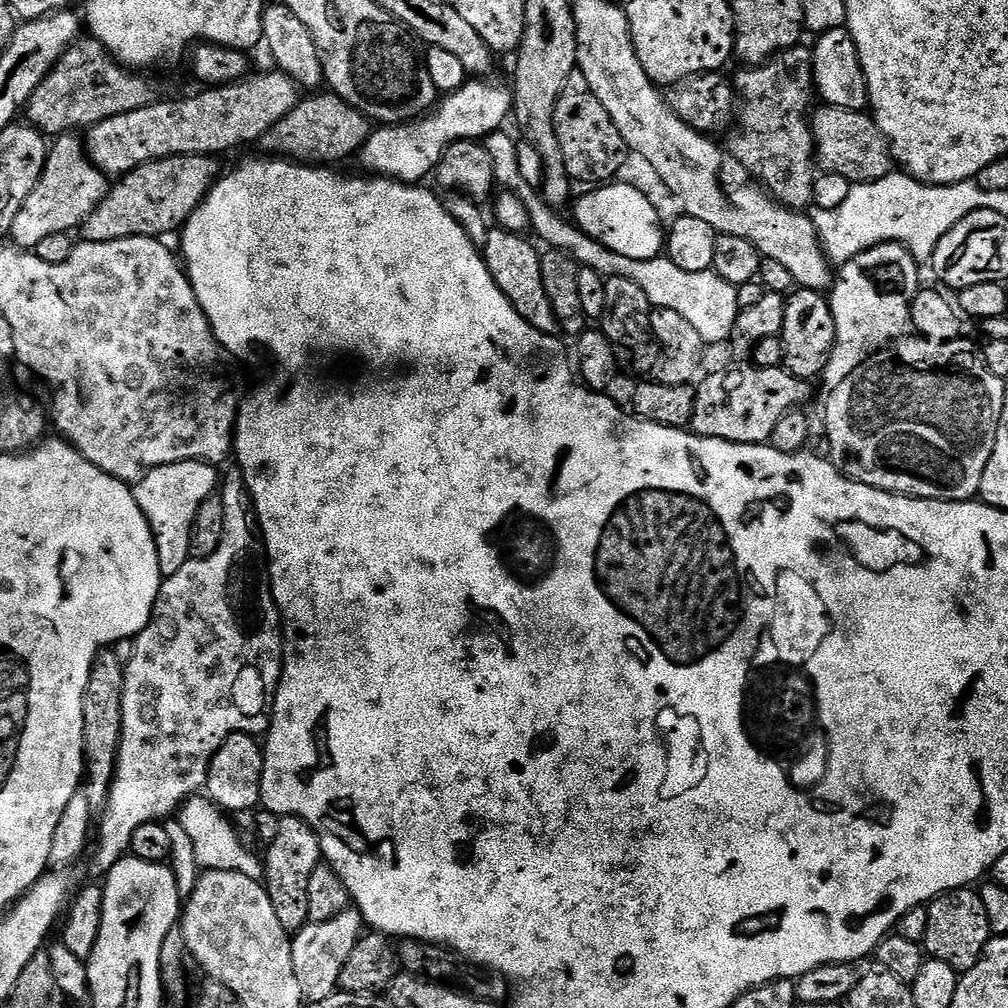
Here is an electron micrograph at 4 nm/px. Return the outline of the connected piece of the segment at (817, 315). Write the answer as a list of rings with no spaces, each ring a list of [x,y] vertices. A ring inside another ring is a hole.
[[[797,287],[786,300],[786,322],[778,337],[784,343],[783,367],[797,378],[819,377],[836,344],[836,327],[829,297],[813,288]]]

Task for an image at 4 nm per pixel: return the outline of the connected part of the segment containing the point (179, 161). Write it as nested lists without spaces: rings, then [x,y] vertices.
[[[171,156],[138,166],[109,187],[94,214],[80,225],[79,235],[84,235],[81,237],[87,242],[114,242],[135,236],[163,238],[179,233],[220,179],[220,162],[215,156]]]

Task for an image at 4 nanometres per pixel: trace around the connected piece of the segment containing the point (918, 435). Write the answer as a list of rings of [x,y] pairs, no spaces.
[[[923,338],[901,339],[880,352],[875,352],[870,359],[854,374],[846,378],[837,388],[831,389],[828,395],[828,409],[824,412],[824,424],[828,427],[829,449],[852,452],[852,477],[866,486],[881,488],[883,492],[894,492],[898,496],[917,496],[920,500],[971,500],[979,493],[982,486],[982,474],[986,474],[986,462],[990,462],[990,454],[994,454],[994,442],[998,422],[1002,418],[1002,406],[1006,403],[1004,396],[1005,381],[999,376],[990,374],[983,359],[968,349],[967,339],[952,340],[949,344],[933,344]]]

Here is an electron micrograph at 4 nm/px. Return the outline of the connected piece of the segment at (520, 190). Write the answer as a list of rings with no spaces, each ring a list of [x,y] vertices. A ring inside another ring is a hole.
[[[501,130],[484,137],[482,143],[484,149],[490,154],[490,162],[494,162],[494,178],[501,189],[515,192],[516,196],[526,206],[528,211],[528,223],[531,231],[536,231],[537,241],[545,240],[549,249],[557,252],[566,252],[576,259],[581,268],[589,268],[605,278],[619,278],[621,280],[633,280],[638,286],[642,286],[642,294],[646,294],[648,303],[653,309],[665,308],[682,314],[698,334],[702,334],[705,345],[720,344],[731,341],[732,331],[735,330],[736,319],[742,311],[737,285],[726,282],[717,272],[695,272],[694,270],[682,270],[674,266],[663,255],[658,255],[652,260],[635,261],[634,258],[623,257],[608,249],[598,240],[587,236],[575,223],[564,224],[563,215],[557,214],[549,204],[544,202],[544,197],[539,191],[526,182],[522,182],[522,174],[518,174],[518,150],[517,141],[507,136],[507,131]]]

